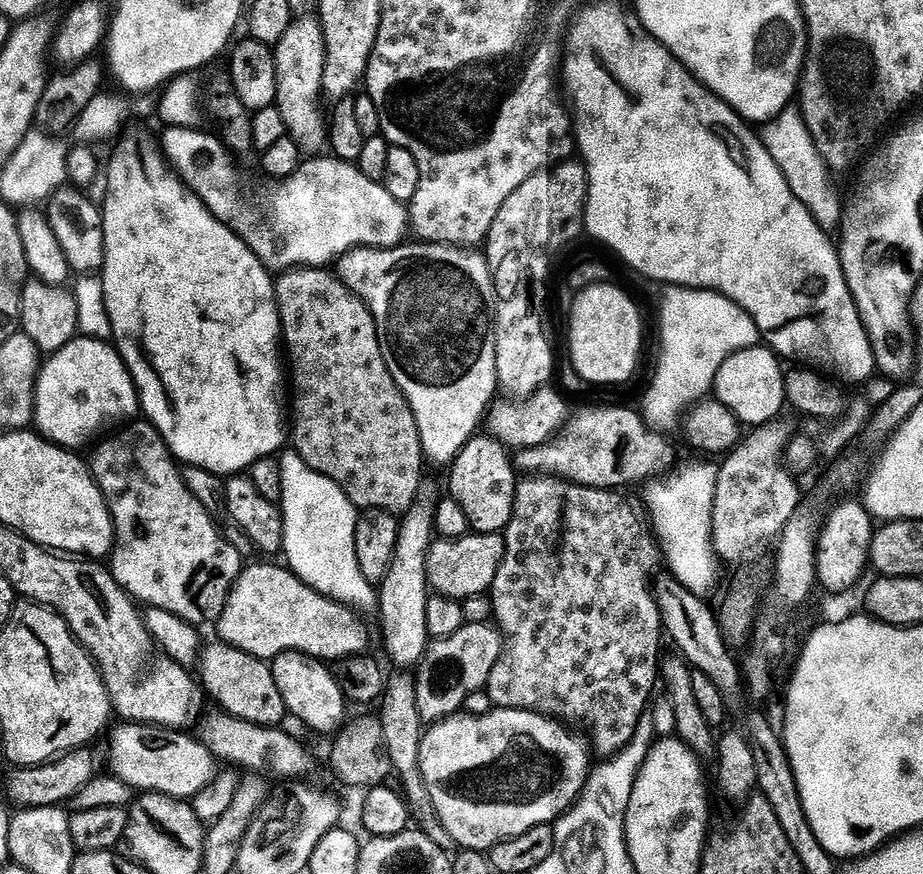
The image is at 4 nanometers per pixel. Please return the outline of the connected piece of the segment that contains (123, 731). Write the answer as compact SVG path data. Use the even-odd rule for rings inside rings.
M124 722L119 725L121 728L113 727L112 750L114 752L114 774L122 782L126 782L139 790L141 793L161 792L167 796L173 796L175 800L191 801L192 797L198 795L217 779L216 766L218 760L213 756L208 745L203 739L187 736L189 733L184 730L173 730L171 728L158 728L151 724L133 724Z

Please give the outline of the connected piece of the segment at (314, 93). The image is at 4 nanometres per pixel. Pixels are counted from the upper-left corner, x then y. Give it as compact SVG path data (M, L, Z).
M314 18L295 19L290 29L275 45L279 82L275 105L285 120L287 135L299 145L301 151L319 153L328 142L328 128L320 119L318 100L322 98L325 74L325 38L320 23Z

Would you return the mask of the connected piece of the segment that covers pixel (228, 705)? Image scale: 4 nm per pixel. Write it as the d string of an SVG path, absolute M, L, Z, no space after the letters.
M205 643L198 656L198 680L203 691L205 688L225 708L223 711L227 715L235 716L238 720L260 724L263 728L283 725L284 716L289 715L289 710L278 690L278 682L274 682L271 667L257 656L238 650L233 644L215 643Z

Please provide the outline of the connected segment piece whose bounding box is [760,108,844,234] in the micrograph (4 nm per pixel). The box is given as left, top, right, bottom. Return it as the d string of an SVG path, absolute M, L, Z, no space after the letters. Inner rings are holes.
M787 108L779 113L774 119L763 125L764 130L760 132L763 145L774 162L782 170L791 192L799 201L808 207L815 221L821 229L827 233L833 233L841 224L843 219L843 205L837 196L828 192L828 176L830 170L814 146L812 135L805 126L797 109Z

